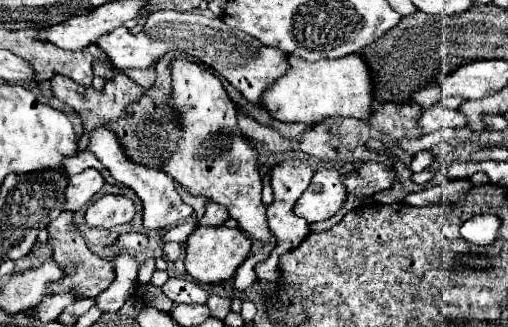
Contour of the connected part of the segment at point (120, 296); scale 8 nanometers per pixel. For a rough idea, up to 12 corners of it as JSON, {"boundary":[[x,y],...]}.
{"boundary":[[114,257],[114,283],[96,297],[102,311],[118,311],[134,293],[138,261]]}

